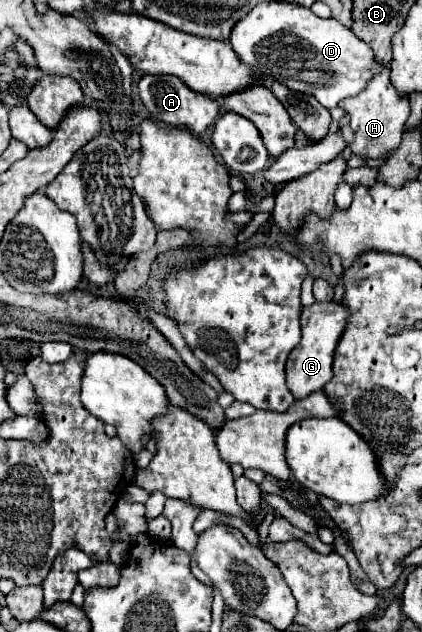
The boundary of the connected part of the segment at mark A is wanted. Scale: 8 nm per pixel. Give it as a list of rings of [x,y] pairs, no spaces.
[[[144,75],[138,83],[138,91],[140,91],[140,99],[144,107],[148,109],[154,121],[188,129],[192,133],[202,133],[204,129],[214,125],[214,121],[218,119],[218,101],[208,95],[194,93],[174,75]]]

